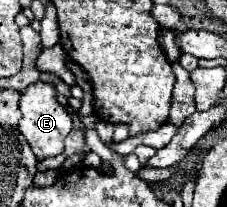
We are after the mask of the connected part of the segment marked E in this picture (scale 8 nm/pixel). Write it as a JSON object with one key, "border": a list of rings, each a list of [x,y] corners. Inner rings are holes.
{"border":[[[32,83],[22,91],[22,99],[20,99],[20,111],[22,111],[22,119],[18,125],[18,131],[26,137],[28,145],[32,147],[36,159],[44,159],[44,157],[56,157],[64,151],[64,137],[72,131],[72,115],[58,103],[56,99],[56,87],[52,83]]]}

